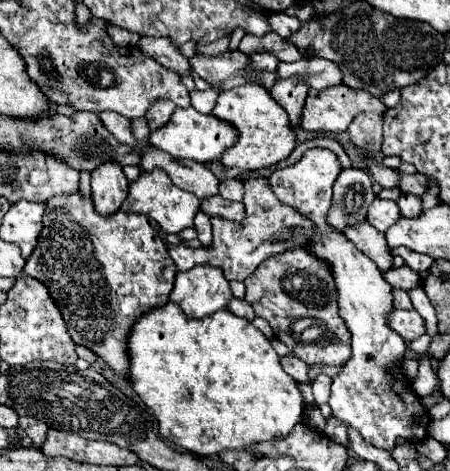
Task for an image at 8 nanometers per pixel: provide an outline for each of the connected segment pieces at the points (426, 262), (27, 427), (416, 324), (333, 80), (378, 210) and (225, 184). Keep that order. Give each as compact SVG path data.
M397 248L397 250L391 250L391 254L395 256L401 256L403 260L405 260L405 264L411 268L411 270L415 270L415 272L425 272L425 270L429 270L429 266L433 264L433 258L429 258L429 256L425 256L425 254L419 254L419 252L413 252L413 250L409 250L409 248Z
M21 416L19 418L19 428L23 428L27 432L27 436L33 440L33 446L37 446L37 448L43 446L47 430L49 430L45 426L45 422L39 422L39 420L31 418L31 416Z
M395 310L393 314L389 314L389 326L397 330L397 334L405 340L415 340L427 334L425 320L415 310Z
M309 58L293 64L279 64L277 68L279 78L289 78L289 76L307 76L307 82L315 90L327 90L331 86L341 86L343 84L343 74L335 62L329 62L325 58Z
M375 198L375 202L371 204L369 212L367 212L367 222L373 224L379 232L385 232L389 226L393 226L397 220L401 218L399 206L393 200L381 200Z
M237 178L223 180L223 182L219 184L219 194L221 194L225 200L241 202L241 200L243 200L243 182L237 180Z

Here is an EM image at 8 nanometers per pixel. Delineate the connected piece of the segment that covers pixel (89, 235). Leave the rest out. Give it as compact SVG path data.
M79 194L51 198L45 210L45 226L41 230L41 238L37 242L37 250L29 256L25 264L25 274L45 282L49 294L57 302L61 314L67 320L67 330L75 344L87 346L97 356L101 356L109 368L127 380L129 370L129 332L133 324L153 308L161 308L169 302L169 294L173 290L177 266L169 256L167 244L161 238L161 228L153 218L145 218L143 214L129 216L121 210L113 214L113 218L99 218L93 210L91 198L81 198Z

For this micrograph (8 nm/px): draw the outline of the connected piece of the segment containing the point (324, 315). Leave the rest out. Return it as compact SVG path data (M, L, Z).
M305 248L287 250L285 254L279 254L277 258L269 258L269 262L263 262L245 280L245 286L245 300L253 308L257 308L257 316L265 318L271 324L275 336L283 340L297 358L301 358L301 342L297 342L297 338L293 336L293 322L301 318L315 318L337 336L337 348L333 348L333 364L329 366L343 366L351 360L351 334L345 322L339 318L337 284L331 266L323 258L315 256Z

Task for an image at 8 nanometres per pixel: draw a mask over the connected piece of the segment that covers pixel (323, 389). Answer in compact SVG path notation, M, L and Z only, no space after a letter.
M319 374L311 386L313 386L315 404L317 404L317 406L325 404L327 398L329 398L329 382L327 382L327 376L325 376L325 374Z

